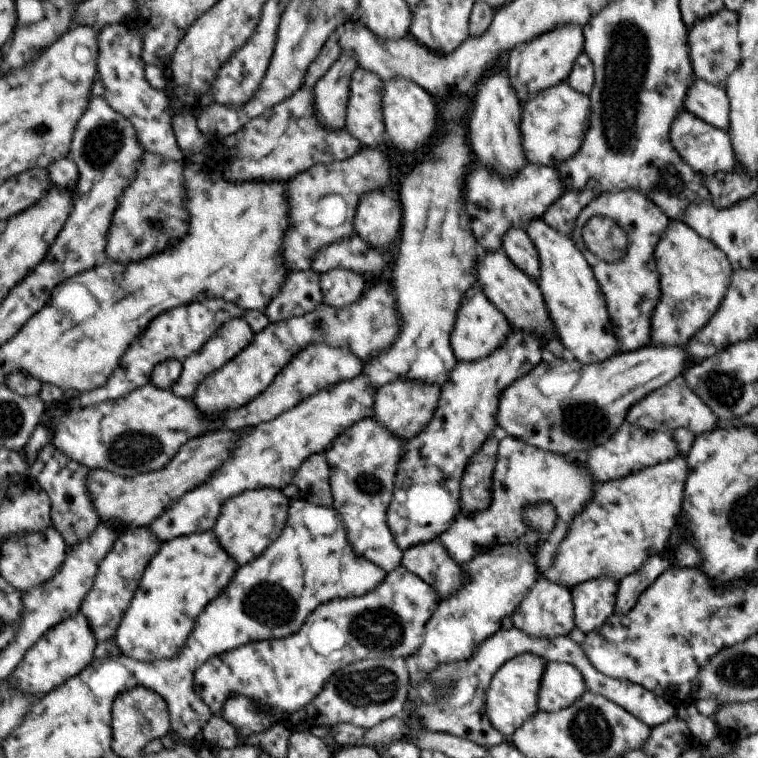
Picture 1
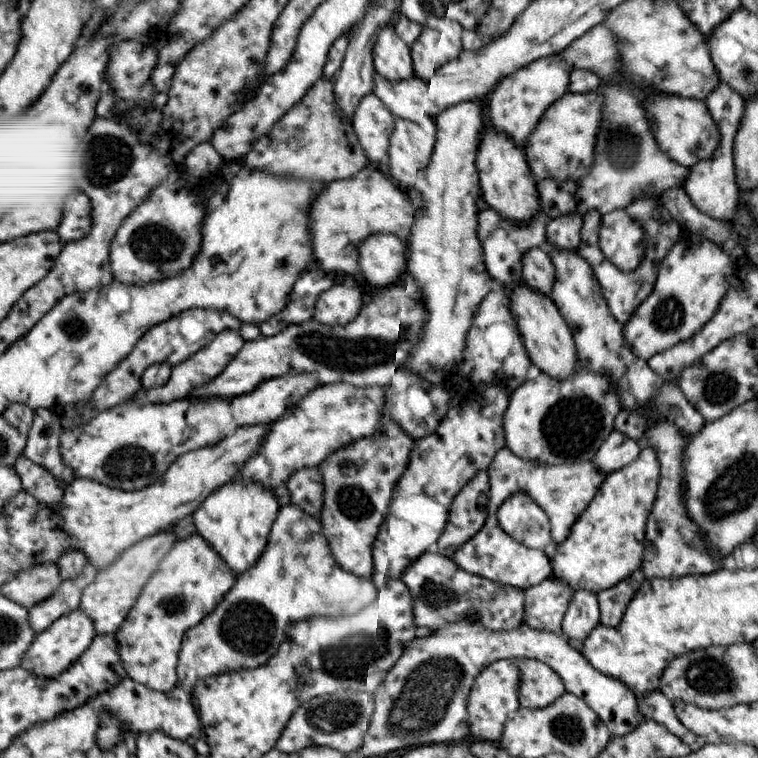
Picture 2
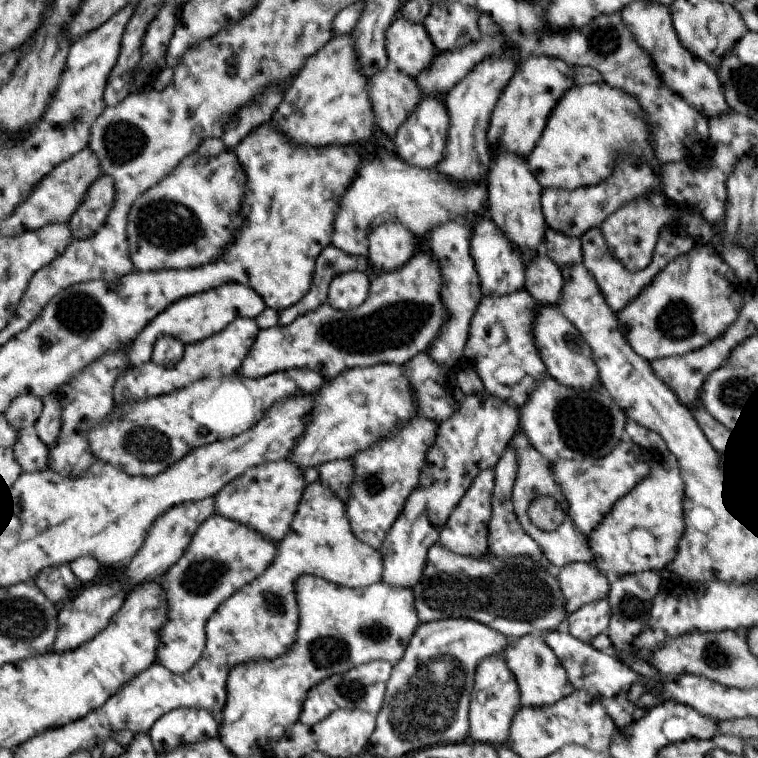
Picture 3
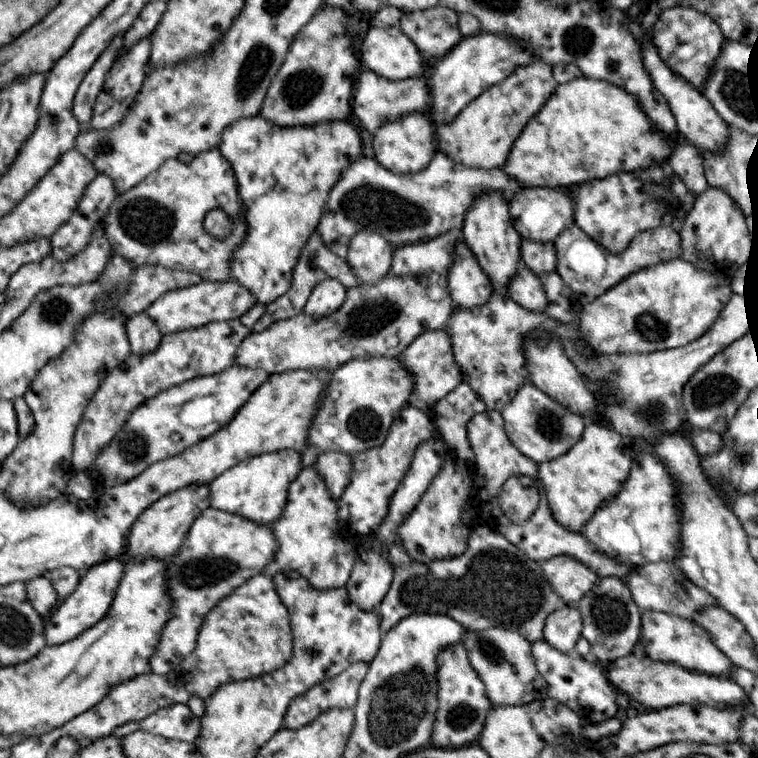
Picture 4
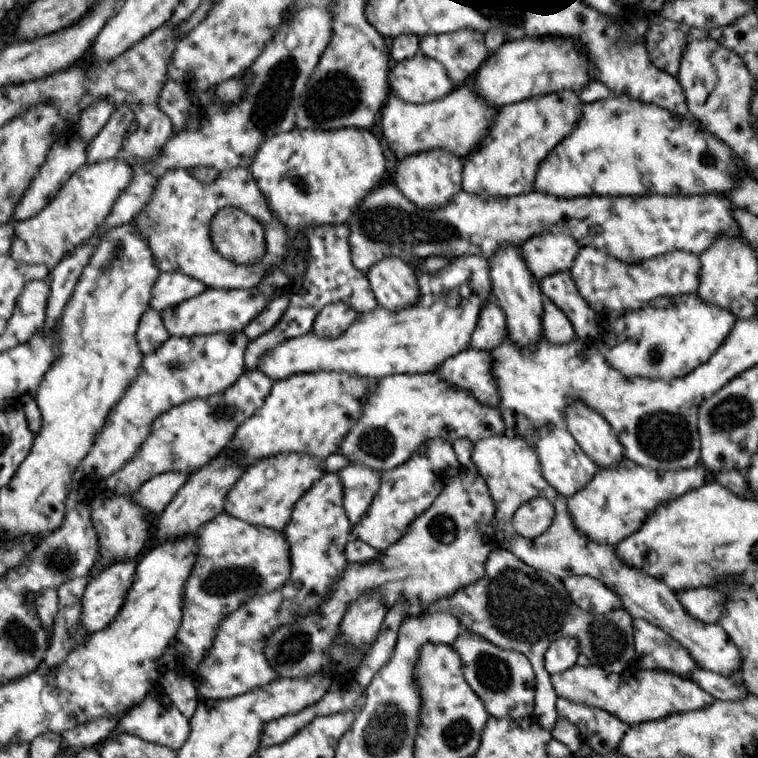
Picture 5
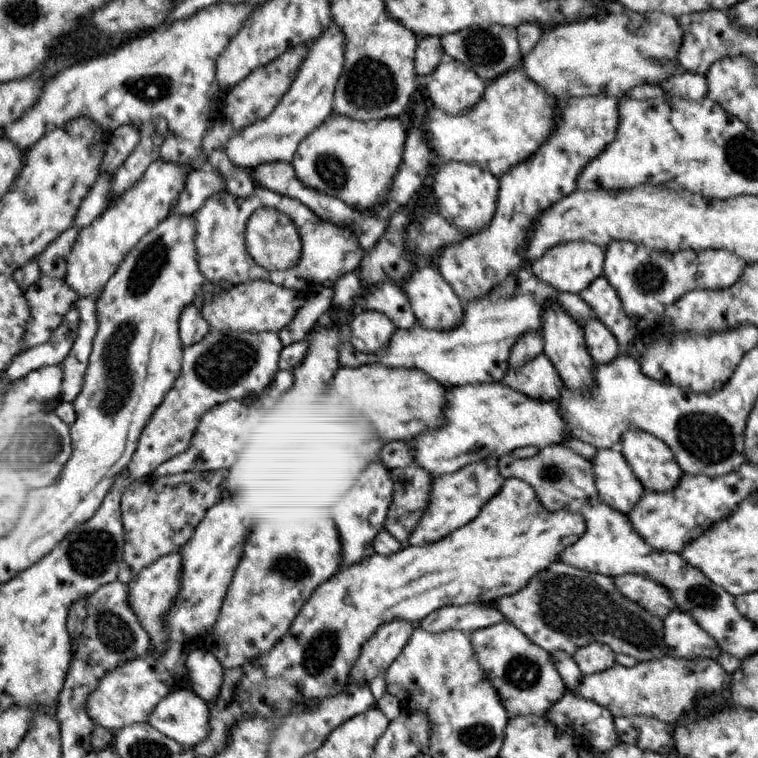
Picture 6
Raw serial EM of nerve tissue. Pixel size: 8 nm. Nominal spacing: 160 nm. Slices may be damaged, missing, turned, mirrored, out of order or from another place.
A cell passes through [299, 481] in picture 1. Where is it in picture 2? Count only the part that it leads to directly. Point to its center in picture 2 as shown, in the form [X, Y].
[307, 489]

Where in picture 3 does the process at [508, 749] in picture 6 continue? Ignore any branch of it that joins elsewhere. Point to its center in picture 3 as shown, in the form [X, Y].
[536, 732]

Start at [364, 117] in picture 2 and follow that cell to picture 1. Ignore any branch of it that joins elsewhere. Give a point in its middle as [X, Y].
[366, 116]

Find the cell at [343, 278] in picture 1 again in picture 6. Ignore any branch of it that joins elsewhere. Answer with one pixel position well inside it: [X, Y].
[371, 331]

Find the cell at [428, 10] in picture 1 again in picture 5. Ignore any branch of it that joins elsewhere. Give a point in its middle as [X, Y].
[462, 53]

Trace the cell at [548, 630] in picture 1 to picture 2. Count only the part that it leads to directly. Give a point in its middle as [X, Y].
[545, 604]

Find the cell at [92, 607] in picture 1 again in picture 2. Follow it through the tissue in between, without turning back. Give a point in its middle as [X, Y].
[115, 592]

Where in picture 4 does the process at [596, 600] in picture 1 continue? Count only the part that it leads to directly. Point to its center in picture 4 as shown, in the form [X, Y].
[562, 628]

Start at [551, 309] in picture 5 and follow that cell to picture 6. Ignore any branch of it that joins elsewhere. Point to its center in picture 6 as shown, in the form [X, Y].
[602, 347]

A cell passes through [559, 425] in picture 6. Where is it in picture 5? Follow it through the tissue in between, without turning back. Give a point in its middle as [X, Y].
[405, 412]

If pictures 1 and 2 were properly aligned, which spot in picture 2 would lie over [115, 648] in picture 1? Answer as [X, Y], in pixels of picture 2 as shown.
[101, 660]

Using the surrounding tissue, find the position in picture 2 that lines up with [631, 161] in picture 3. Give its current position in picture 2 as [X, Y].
[632, 158]

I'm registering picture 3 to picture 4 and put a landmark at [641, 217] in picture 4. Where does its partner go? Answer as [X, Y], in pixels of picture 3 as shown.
[665, 218]

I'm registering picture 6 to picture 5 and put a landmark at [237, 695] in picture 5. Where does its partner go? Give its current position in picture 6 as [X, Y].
[269, 695]

